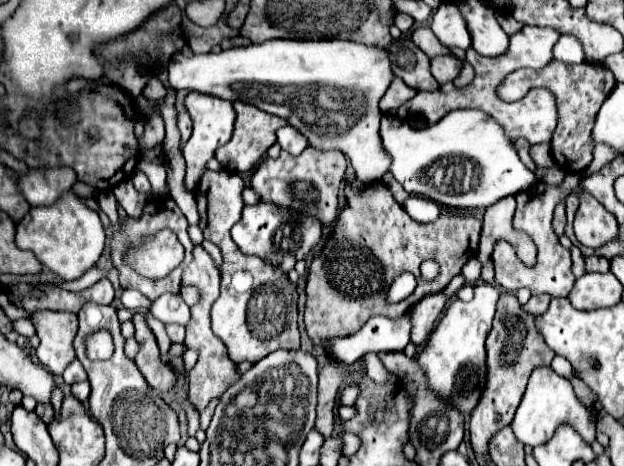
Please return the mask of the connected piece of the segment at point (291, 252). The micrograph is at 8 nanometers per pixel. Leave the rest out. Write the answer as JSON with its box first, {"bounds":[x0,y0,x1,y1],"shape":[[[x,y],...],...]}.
{"bounds":[231,202,321,272],"shape":[[[259,202],[255,206],[245,206],[241,220],[231,228],[231,236],[243,254],[259,256],[265,262],[289,272],[297,260],[305,260],[307,254],[321,240],[321,224],[317,218],[303,216],[297,212],[283,210],[275,204]]]}

